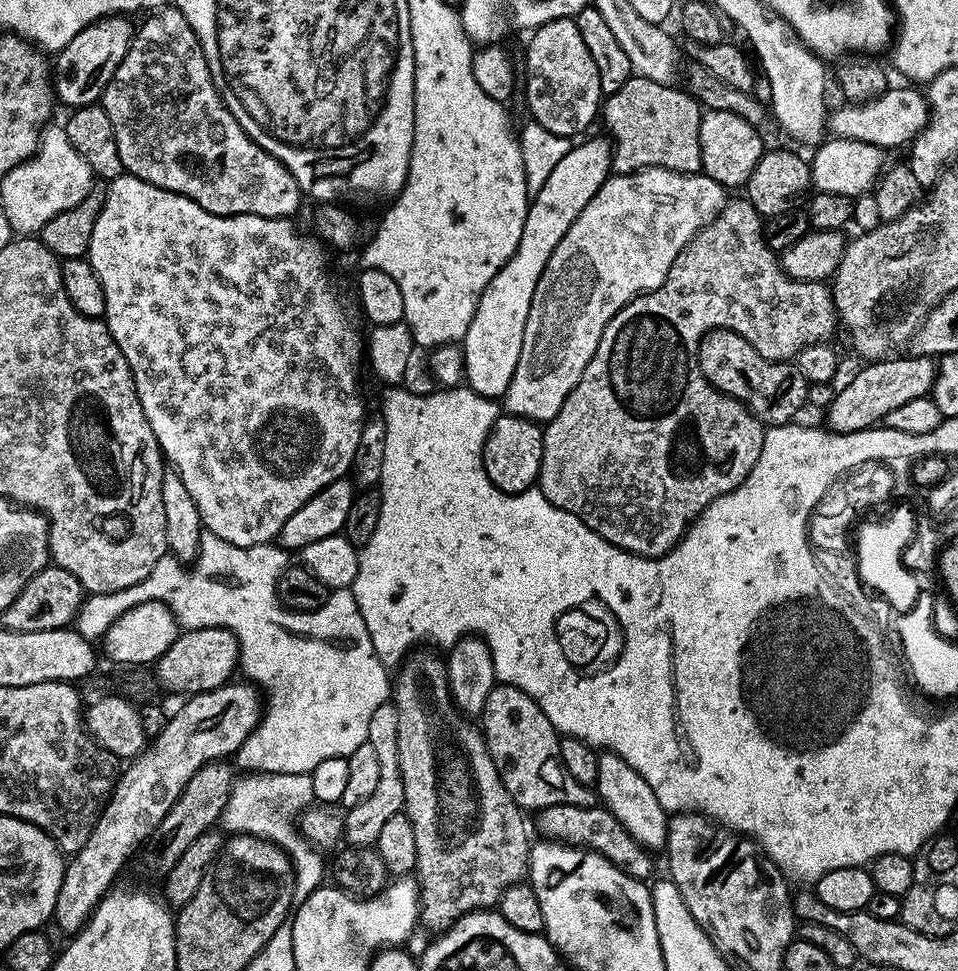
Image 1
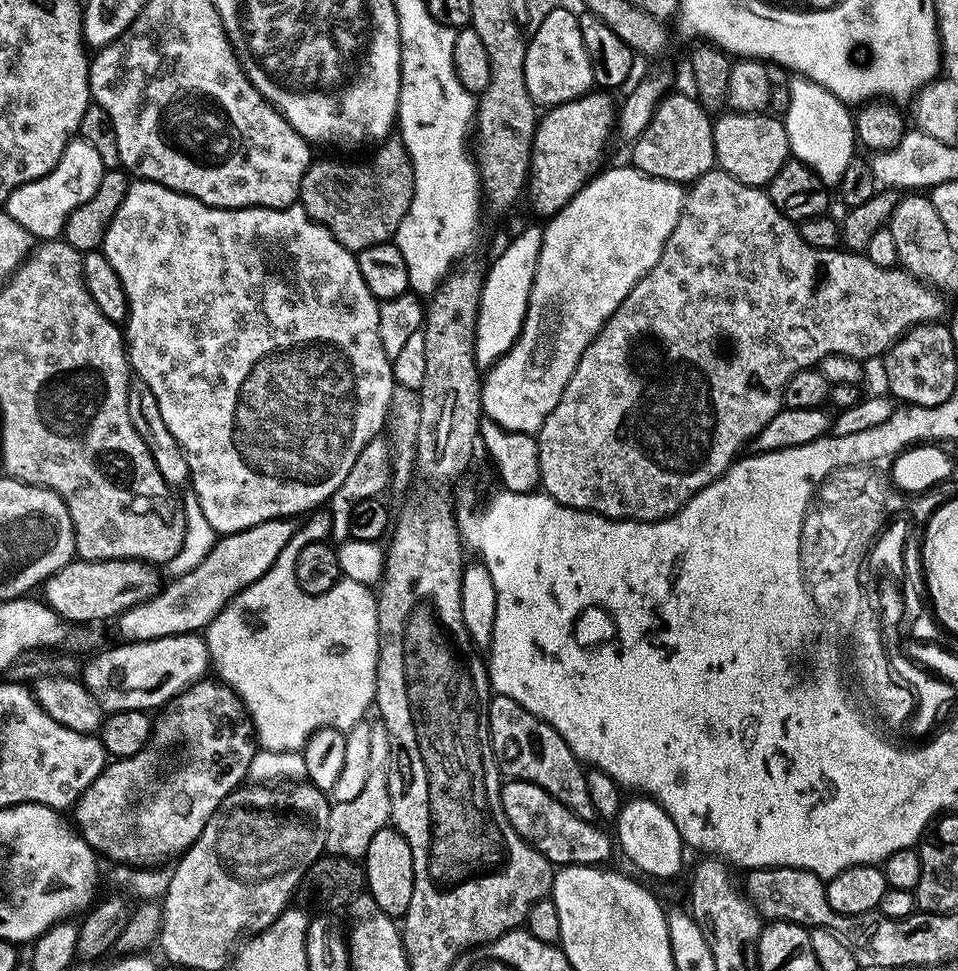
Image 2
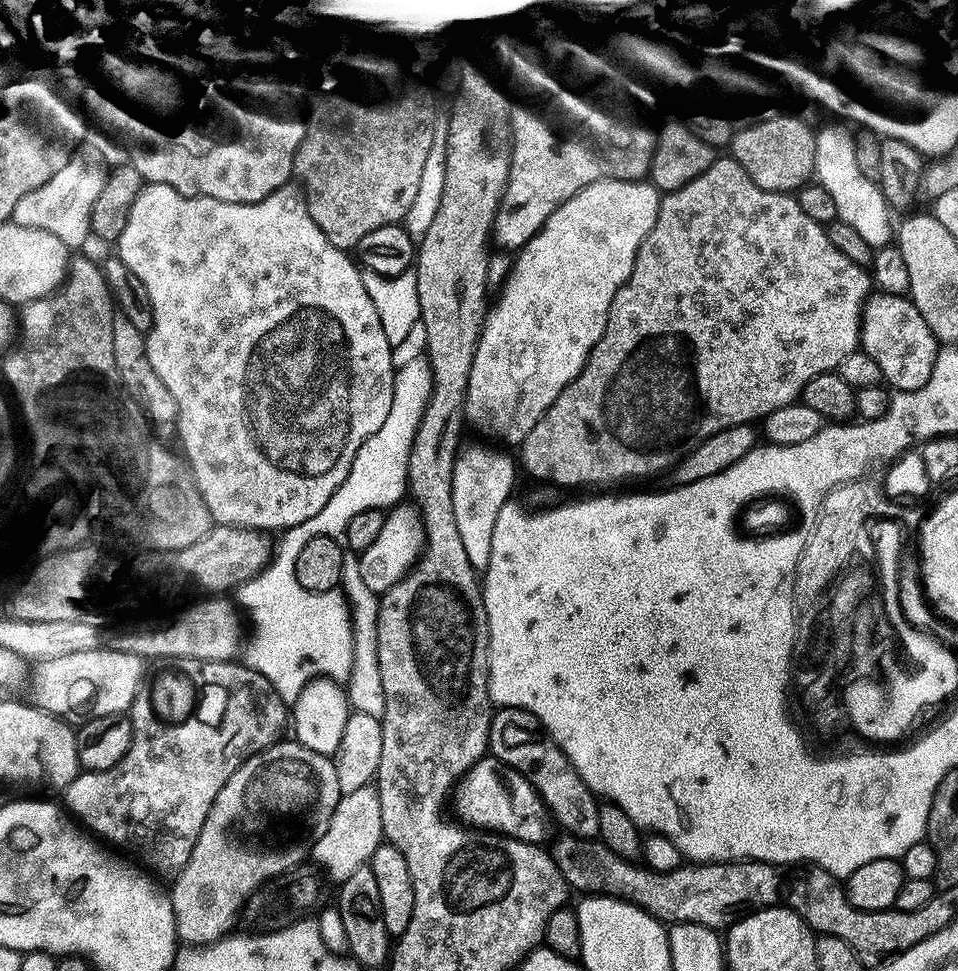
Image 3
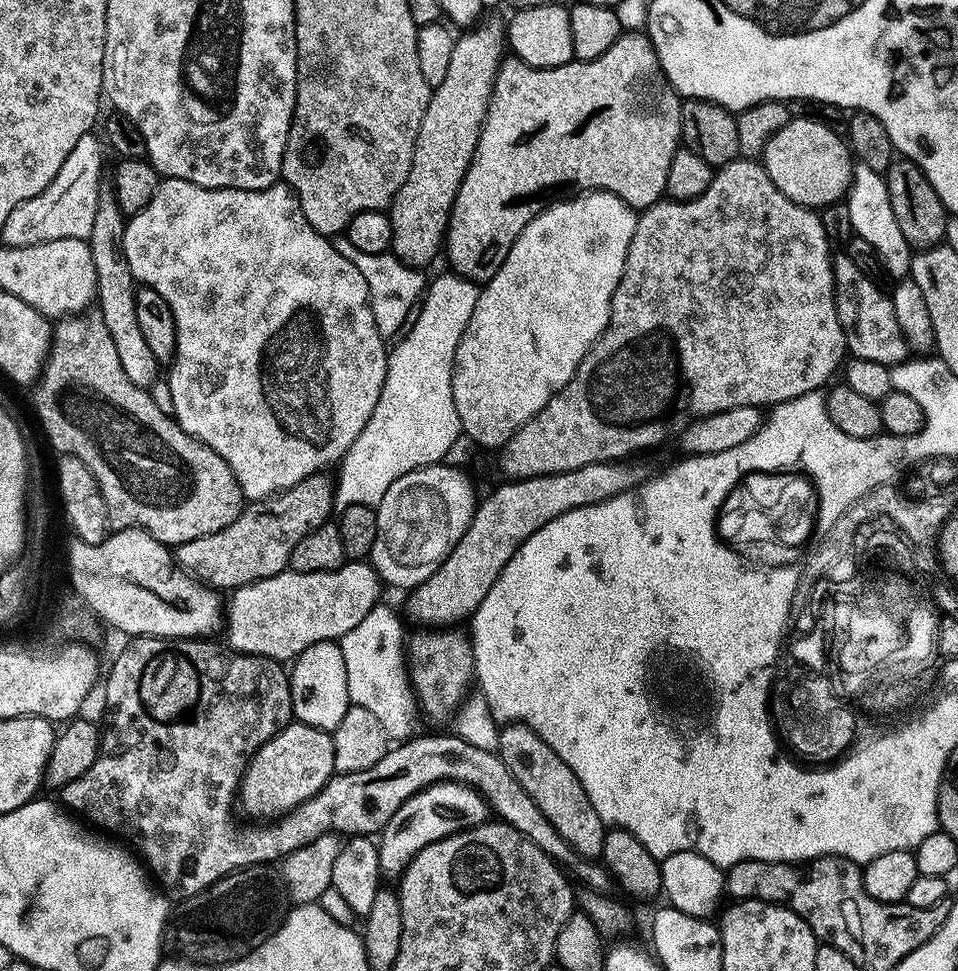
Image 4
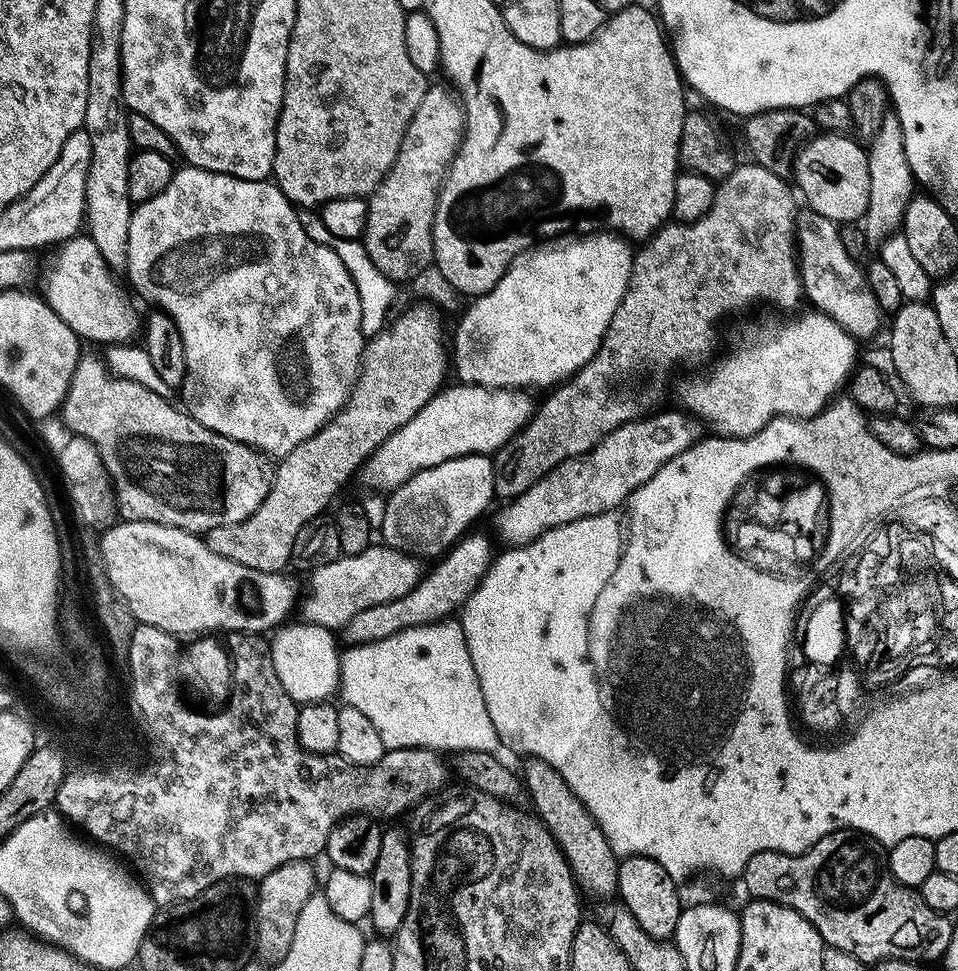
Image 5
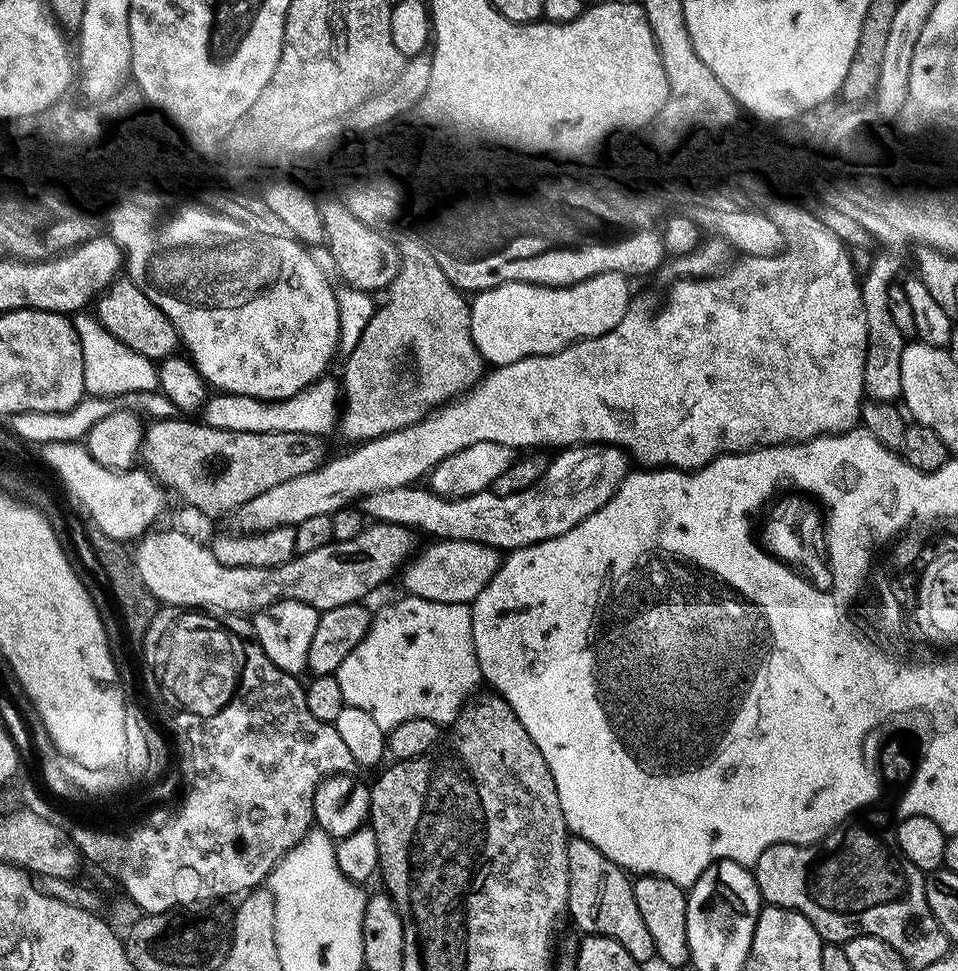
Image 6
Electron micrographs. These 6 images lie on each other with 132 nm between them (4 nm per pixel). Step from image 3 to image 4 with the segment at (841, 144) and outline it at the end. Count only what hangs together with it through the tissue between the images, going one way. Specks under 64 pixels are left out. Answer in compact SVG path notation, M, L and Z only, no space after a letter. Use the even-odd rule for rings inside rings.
M857 163L852 169L852 184L848 187L846 203L850 210L850 222L855 235L866 238L878 254L880 264L889 277L904 278L911 273L914 250L906 242L898 221L894 218L894 209L890 207L890 194L886 190L883 175L870 166Z

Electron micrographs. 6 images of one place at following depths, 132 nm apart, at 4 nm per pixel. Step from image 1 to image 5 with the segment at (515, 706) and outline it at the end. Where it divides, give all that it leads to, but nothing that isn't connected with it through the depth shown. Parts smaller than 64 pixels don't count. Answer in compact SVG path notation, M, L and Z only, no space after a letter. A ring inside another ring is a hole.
M531 758L525 759L523 763L524 788L532 799L531 807L539 820L548 827L552 837L556 839L557 846L562 850L570 866L572 877L576 879L579 891L597 896L597 901L600 902L615 897L620 860L610 846L610 842L606 842L606 834L602 834L590 810L586 810L578 794L574 794L574 790L566 786L566 778L562 778L562 774L554 770L554 766Z

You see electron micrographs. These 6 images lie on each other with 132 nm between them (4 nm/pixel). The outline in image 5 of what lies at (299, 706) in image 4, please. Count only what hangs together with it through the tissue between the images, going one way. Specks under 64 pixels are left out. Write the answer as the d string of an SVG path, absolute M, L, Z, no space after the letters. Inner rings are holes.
M299 622L300 624L287 623L275 629L274 635L270 640L270 651L274 668L278 670L278 678L282 678L282 686L286 686L286 694L296 700L297 705L305 704L323 704L333 699L332 695L337 695L341 687L341 665L342 665L342 648L334 637L333 629L323 628L317 624Z

